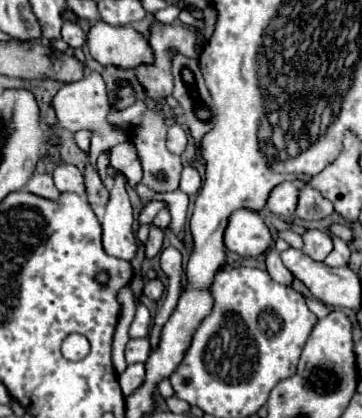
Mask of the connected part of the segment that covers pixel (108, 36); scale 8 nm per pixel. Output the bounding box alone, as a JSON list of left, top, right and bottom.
[88,21,154,69]

